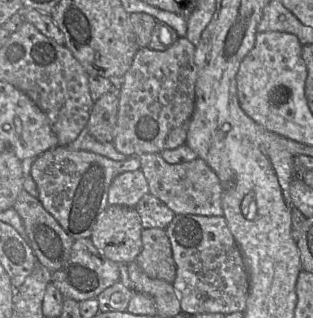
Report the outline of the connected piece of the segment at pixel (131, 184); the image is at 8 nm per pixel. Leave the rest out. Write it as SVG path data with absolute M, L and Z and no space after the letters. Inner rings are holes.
M140 169L124 172L113 179L108 192L108 204L135 208L147 193L149 186Z

